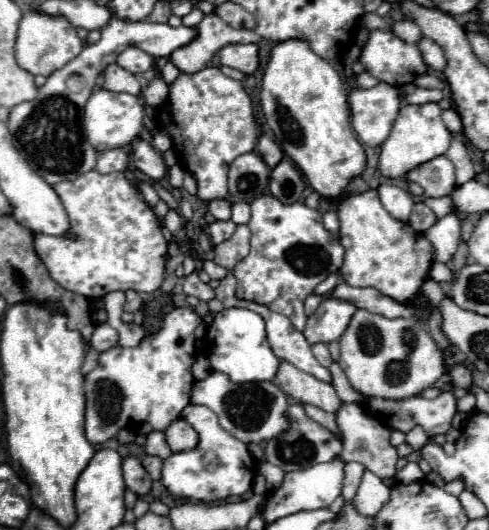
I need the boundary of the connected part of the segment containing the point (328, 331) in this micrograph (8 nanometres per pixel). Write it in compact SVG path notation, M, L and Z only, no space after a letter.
M327 296L319 304L315 314L309 316L303 336L307 338L309 344L317 344L317 342L327 344L327 342L339 340L351 320L351 316L355 314L355 310L357 308L351 302L335 298L335 296Z

